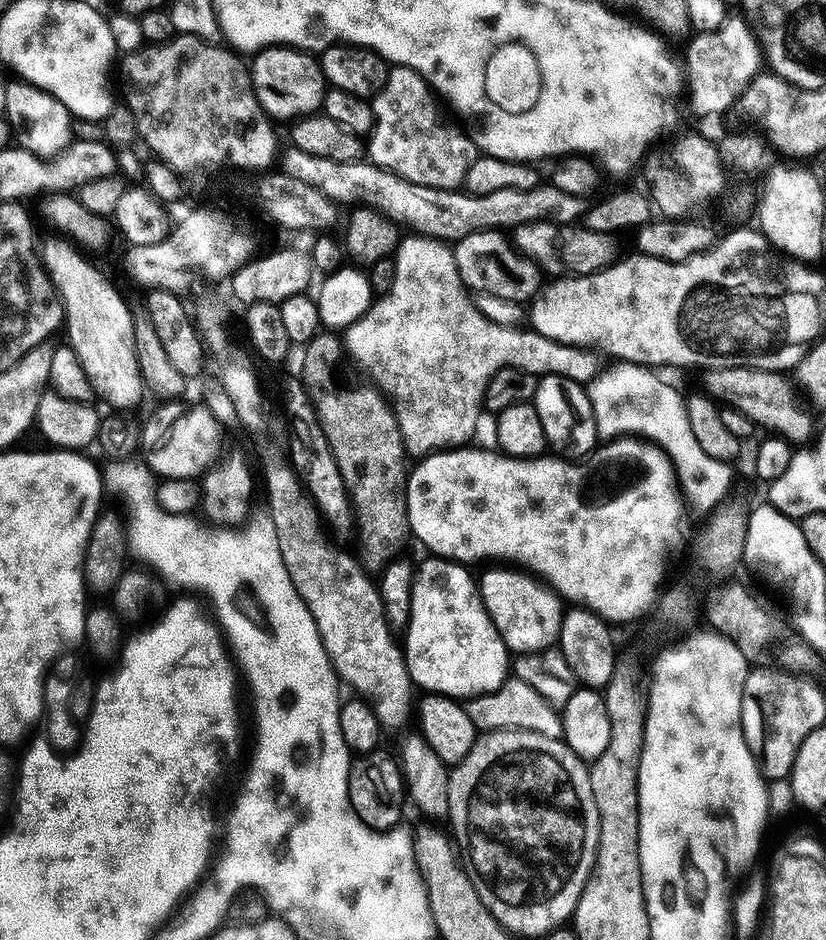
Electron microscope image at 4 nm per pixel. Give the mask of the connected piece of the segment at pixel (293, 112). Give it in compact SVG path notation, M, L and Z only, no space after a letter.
M277 46L261 50L253 57L250 71L252 90L263 110L274 120L295 119L319 111L324 100L326 81L319 61L307 51Z

